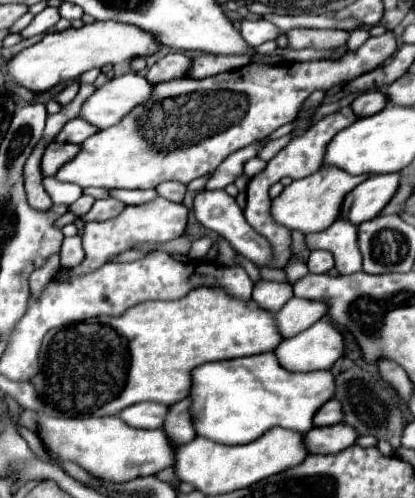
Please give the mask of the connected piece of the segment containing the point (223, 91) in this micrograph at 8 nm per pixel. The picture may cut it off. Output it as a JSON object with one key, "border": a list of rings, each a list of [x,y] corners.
{"border":[[[385,32],[369,38],[357,50],[345,52],[339,60],[283,62],[269,68],[247,64],[209,78],[159,82],[145,104],[133,108],[115,126],[89,136],[79,146],[77,156],[59,168],[55,178],[81,188],[157,188],[165,180],[187,186],[191,180],[215,172],[231,152],[267,138],[283,124],[291,124],[305,98],[317,88],[331,90],[375,70],[395,50],[397,36]]]}

